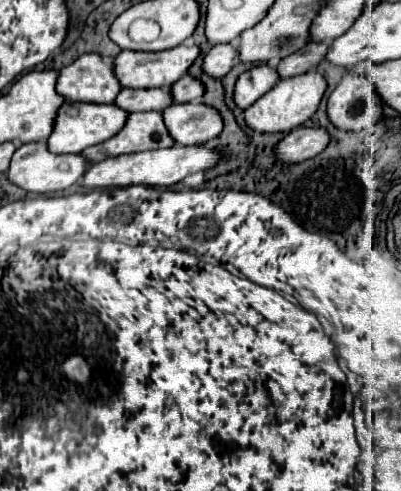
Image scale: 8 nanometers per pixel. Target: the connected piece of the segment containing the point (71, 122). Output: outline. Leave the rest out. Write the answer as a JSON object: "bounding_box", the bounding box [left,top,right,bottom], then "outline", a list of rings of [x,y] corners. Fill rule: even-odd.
{"bounding_box":[47,103,127,153],"outline":[[[63,103],[57,111],[53,131],[47,137],[47,149],[51,153],[81,153],[83,149],[103,143],[119,127],[123,127],[123,119],[127,117],[125,111],[119,111],[119,107],[111,105],[95,105],[95,103]]]}

